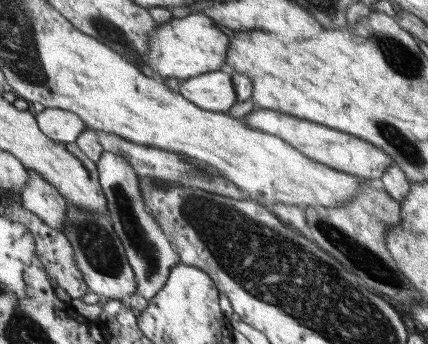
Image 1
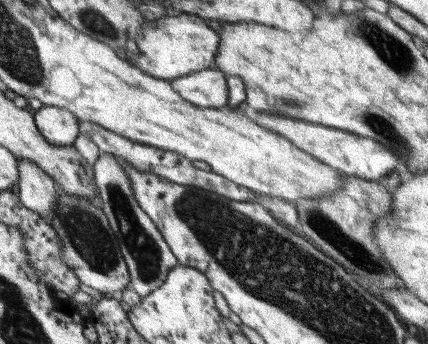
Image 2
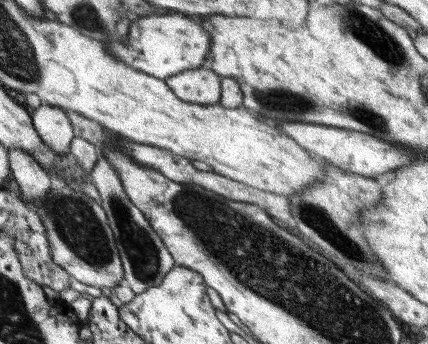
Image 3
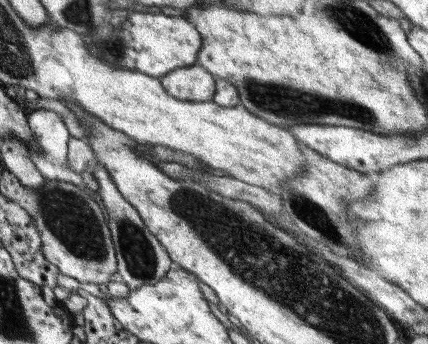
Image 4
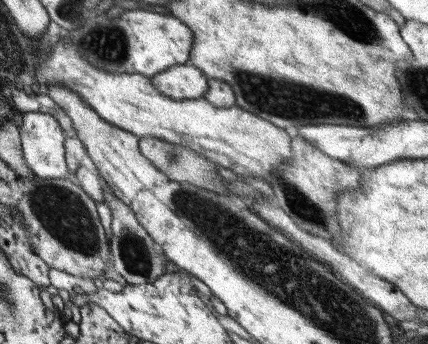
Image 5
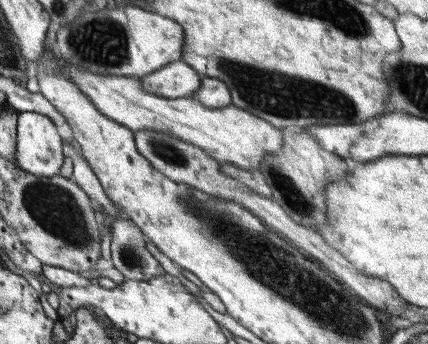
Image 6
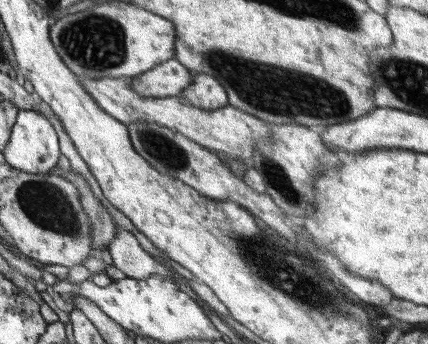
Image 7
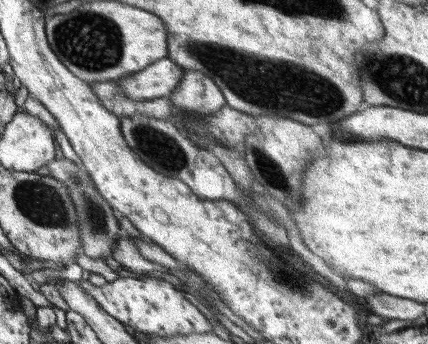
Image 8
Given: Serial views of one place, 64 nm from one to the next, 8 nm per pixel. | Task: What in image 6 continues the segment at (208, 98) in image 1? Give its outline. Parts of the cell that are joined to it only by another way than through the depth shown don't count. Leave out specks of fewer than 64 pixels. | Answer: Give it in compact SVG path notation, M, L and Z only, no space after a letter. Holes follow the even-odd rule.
M181 60L151 72L149 76L139 78L141 90L145 94L155 94L161 98L187 98L199 88L199 74L195 74L187 64Z

